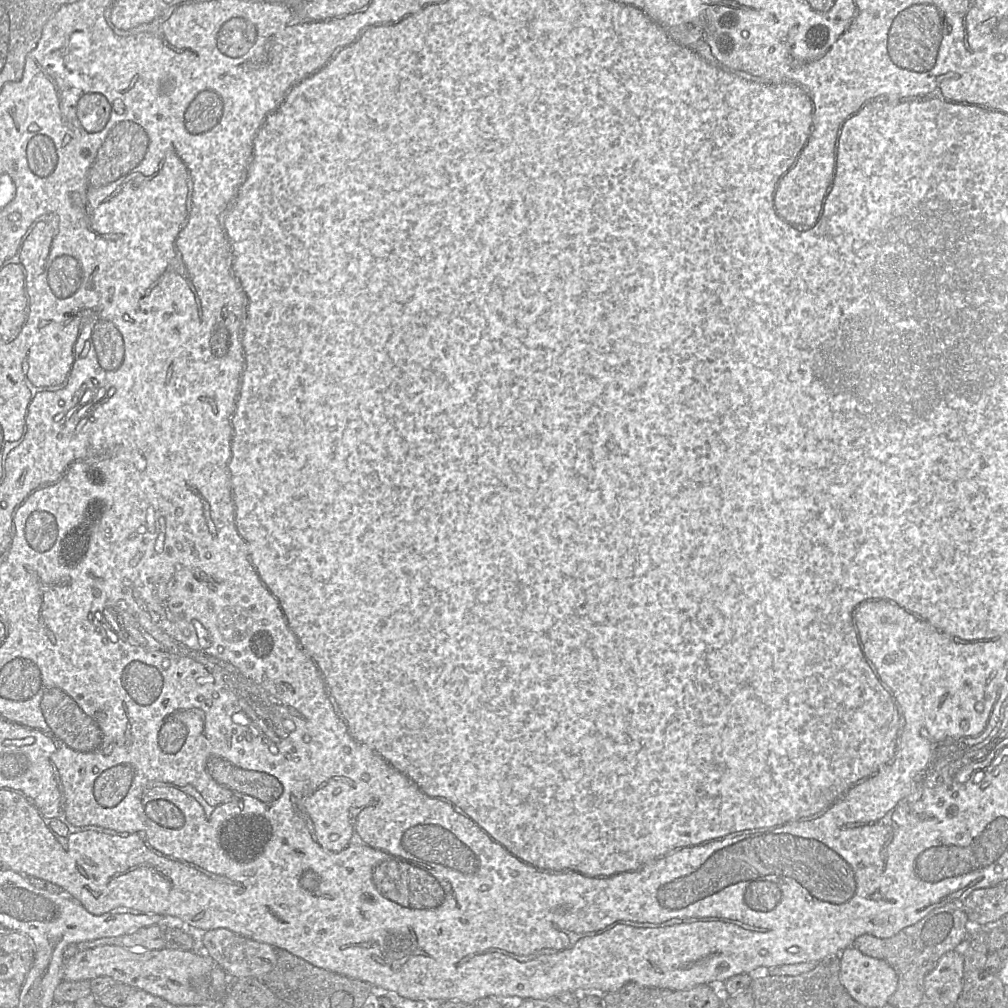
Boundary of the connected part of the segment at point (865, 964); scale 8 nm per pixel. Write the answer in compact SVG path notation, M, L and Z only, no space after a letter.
M854 946L840 953L840 981L851 997L867 1007L882 1007L898 987L898 975L884 960L863 954Z

